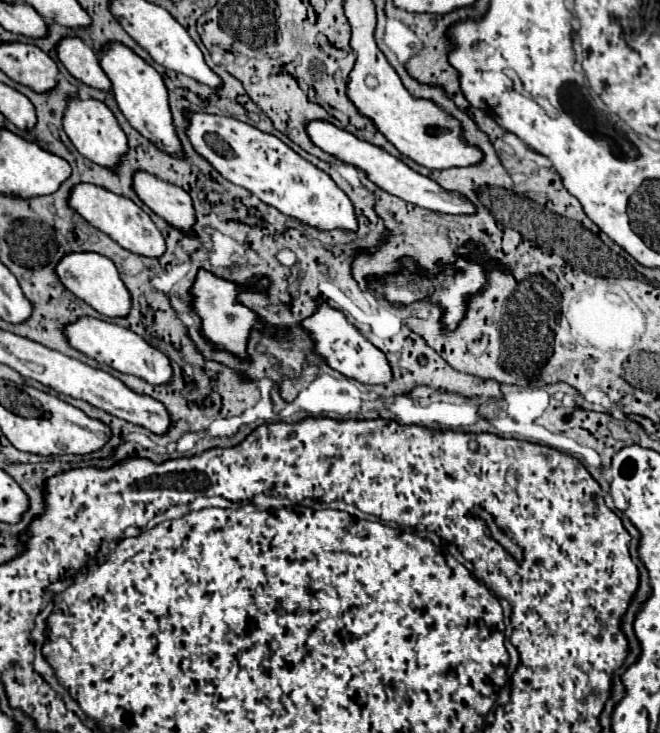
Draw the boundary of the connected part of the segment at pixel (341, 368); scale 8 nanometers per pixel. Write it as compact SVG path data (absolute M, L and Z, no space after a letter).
M320 298L318 300L318 312L302 322L302 328L314 338L316 342L316 352L320 356L326 358L326 362L330 364L330 368L338 370L340 374L354 378L362 384L382 384L382 382L390 382L392 380L392 372L390 366L386 362L386 356L376 350L346 318L340 310L330 308L328 304Z

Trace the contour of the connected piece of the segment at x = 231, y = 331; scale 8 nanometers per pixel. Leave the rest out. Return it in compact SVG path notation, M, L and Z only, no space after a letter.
M202 270L198 274L198 280L192 286L192 294L194 294L194 310L202 318L202 334L206 334L206 338L210 338L214 346L226 348L226 350L234 352L236 356L246 358L246 342L248 342L250 330L262 328L262 322L250 308L236 304L236 296L238 296L236 284L232 284L228 280L220 280L214 274Z

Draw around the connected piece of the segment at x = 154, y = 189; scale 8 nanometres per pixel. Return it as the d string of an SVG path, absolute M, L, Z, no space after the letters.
M148 172L134 174L134 190L140 200L160 218L164 218L172 228L194 236L194 204L186 190L166 184Z

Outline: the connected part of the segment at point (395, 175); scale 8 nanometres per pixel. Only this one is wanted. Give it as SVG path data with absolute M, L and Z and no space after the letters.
M314 120L306 126L308 130L308 136L312 138L312 142L316 146L320 146L324 152L328 154L334 154L338 160L346 162L346 164L352 164L360 170L364 170L368 174L368 178L378 184L382 190L410 202L410 204L416 204L420 208L426 208L426 210L434 210L434 212L442 212L442 214L474 214L476 212L476 206L466 200L466 196L458 194L458 192L448 192L444 190L440 184L436 184L434 180L414 172L412 168L408 168L400 158L384 152L382 148L370 144L370 142L364 142L364 140L358 140L354 134L350 132L344 132L340 128L336 128L334 124L330 122L322 122L322 120Z

